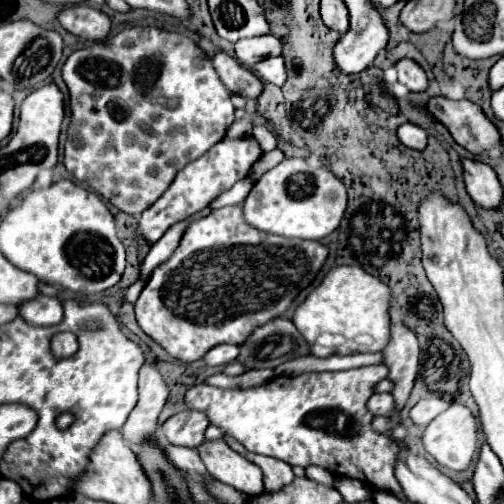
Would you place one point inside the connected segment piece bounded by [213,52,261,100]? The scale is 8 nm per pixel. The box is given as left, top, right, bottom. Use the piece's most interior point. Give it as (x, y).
(239, 81)

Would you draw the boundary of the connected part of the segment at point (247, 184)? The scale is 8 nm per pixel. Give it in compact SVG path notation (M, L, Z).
M243 178L239 180L231 190L223 192L219 198L215 198L211 202L211 208L223 208L223 206L233 206L233 204L241 204L247 198L247 192L251 192L253 188L253 180L251 178Z

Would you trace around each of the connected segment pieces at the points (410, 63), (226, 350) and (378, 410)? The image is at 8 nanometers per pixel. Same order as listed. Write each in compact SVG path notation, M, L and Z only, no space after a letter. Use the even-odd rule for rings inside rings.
M401 58L395 62L395 70L399 74L399 82L407 86L411 92L421 92L427 88L425 70L411 58Z
M217 344L215 348L211 348L211 352L207 352L203 356L203 362L207 366L225 366L229 362L233 362L237 358L239 350L235 344Z
M373 394L367 402L367 408L373 416L391 416L393 414L393 396L391 394Z

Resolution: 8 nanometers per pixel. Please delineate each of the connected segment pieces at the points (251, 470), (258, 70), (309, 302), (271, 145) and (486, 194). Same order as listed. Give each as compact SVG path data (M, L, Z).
M205 440L199 448L201 460L207 468L207 472L239 492L259 496L263 494L263 472L257 464L251 464L241 456L239 452L231 450L231 446L225 440Z
M277 56L277 58L265 58L265 60L257 62L257 64L253 66L253 70L255 70L255 74L261 76L265 82L271 82L271 84L275 84L275 86L281 86L281 84L285 82L285 78L287 78L287 74L285 74L285 64L283 64L283 58L281 58L281 56Z
M333 266L295 310L293 324L311 344L311 356L317 358L381 352L389 342L389 308L389 288L379 278L357 266Z
M255 126L253 128L253 138L259 142L263 154L275 150L275 146L277 146L277 138L275 138L275 134L267 126Z
M461 160L463 166L463 180L469 196L475 204L481 204L483 208L497 208L503 198L503 188L497 180L495 170L489 164L483 164L479 160Z

